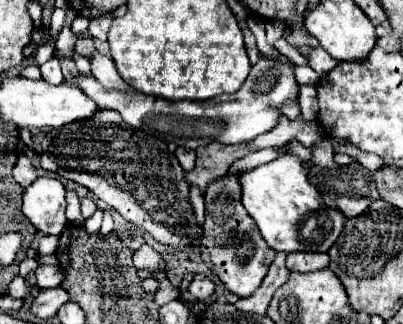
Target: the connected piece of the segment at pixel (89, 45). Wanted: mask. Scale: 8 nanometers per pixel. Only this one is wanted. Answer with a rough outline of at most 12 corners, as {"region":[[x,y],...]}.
{"region":[[78,37],[76,53],[92,59],[96,53],[90,37]]}

